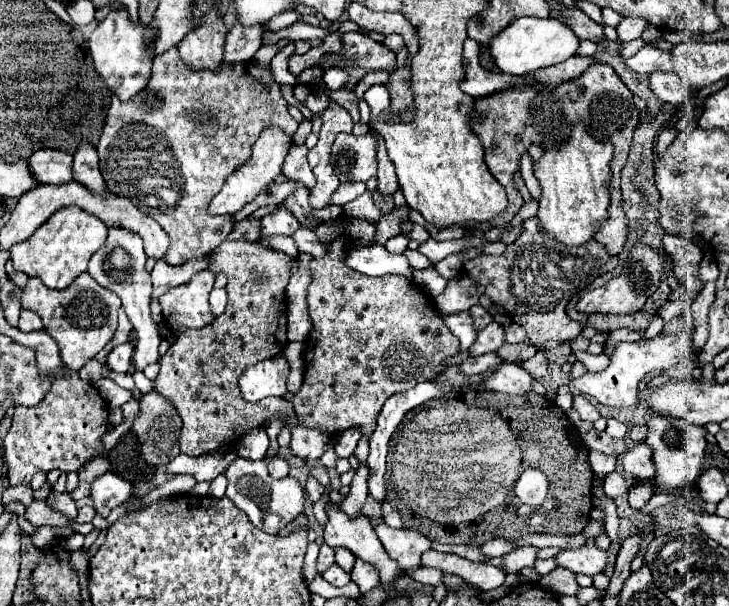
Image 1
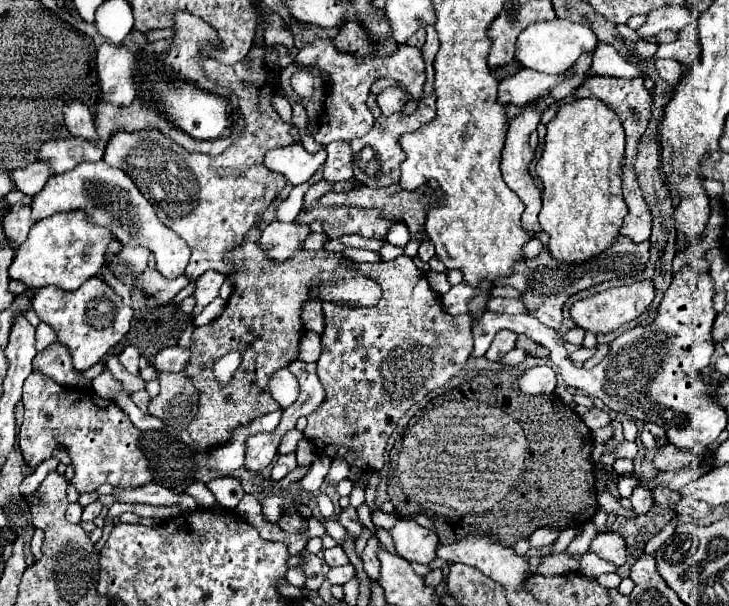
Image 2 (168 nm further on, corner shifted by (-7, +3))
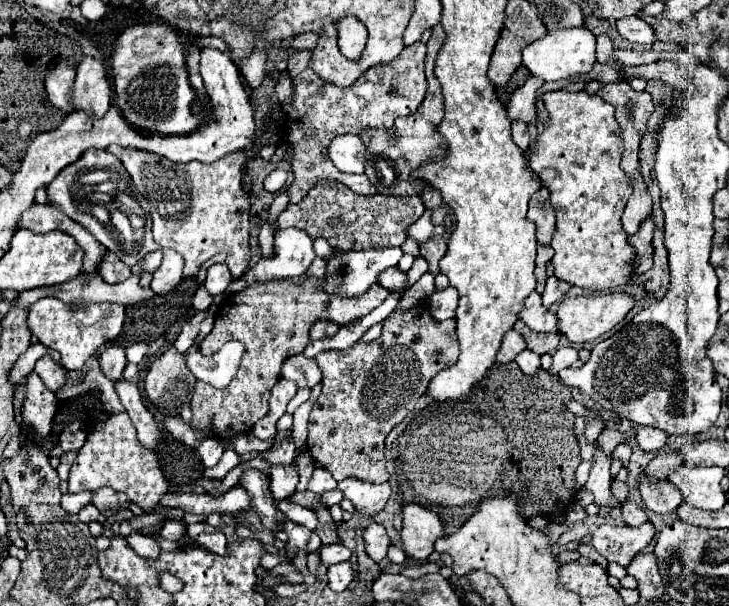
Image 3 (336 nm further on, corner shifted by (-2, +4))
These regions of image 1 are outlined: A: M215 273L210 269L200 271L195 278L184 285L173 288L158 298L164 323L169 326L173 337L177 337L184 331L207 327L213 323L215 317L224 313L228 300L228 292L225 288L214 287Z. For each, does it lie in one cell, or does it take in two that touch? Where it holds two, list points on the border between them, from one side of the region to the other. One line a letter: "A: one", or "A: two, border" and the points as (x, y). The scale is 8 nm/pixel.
A: two, border (213, 286), (208, 295), (208, 301), (211, 312), (215, 316)

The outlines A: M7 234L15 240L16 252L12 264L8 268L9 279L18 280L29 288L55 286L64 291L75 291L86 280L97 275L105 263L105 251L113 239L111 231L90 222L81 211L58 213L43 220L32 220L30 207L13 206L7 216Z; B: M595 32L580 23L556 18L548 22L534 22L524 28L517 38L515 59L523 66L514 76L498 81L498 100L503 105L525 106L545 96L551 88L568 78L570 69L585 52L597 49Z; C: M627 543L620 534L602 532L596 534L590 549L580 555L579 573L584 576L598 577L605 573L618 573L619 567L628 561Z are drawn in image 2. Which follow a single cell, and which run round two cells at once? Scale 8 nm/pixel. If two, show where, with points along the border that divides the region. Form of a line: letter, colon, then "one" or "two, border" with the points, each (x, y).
A: two, border (36, 221), (30, 227), (26, 238), (16, 247)
B: two, border (524, 67), (550, 74), (568, 72)
C: two, border (589, 549), (600, 557), (612, 561), (618, 567)

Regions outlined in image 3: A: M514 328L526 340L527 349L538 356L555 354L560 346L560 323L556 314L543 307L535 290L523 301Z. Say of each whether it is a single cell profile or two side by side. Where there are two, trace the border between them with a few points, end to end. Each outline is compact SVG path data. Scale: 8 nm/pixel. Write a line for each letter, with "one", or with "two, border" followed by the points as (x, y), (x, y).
A: two, border (518, 320), (522, 320), (530, 328), (540, 332), (559, 332)

